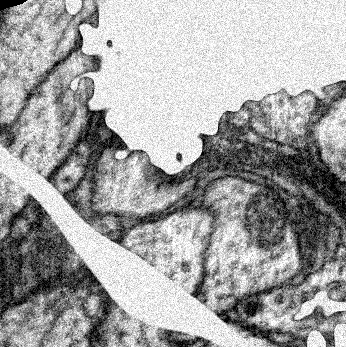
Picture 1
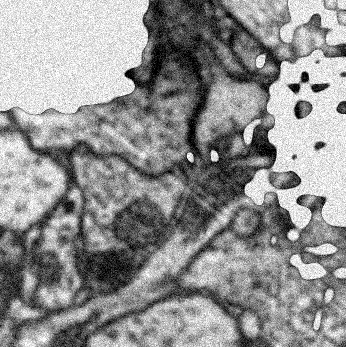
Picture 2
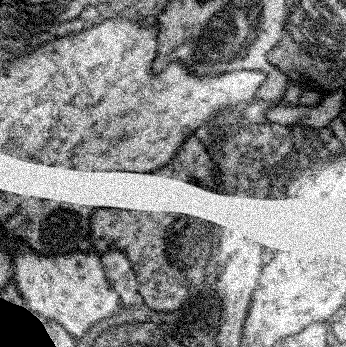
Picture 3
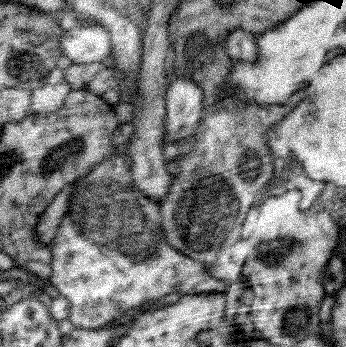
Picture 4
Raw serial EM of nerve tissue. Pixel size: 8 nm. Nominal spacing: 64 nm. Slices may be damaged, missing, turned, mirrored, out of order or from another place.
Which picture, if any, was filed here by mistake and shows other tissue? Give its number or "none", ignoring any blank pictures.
4

